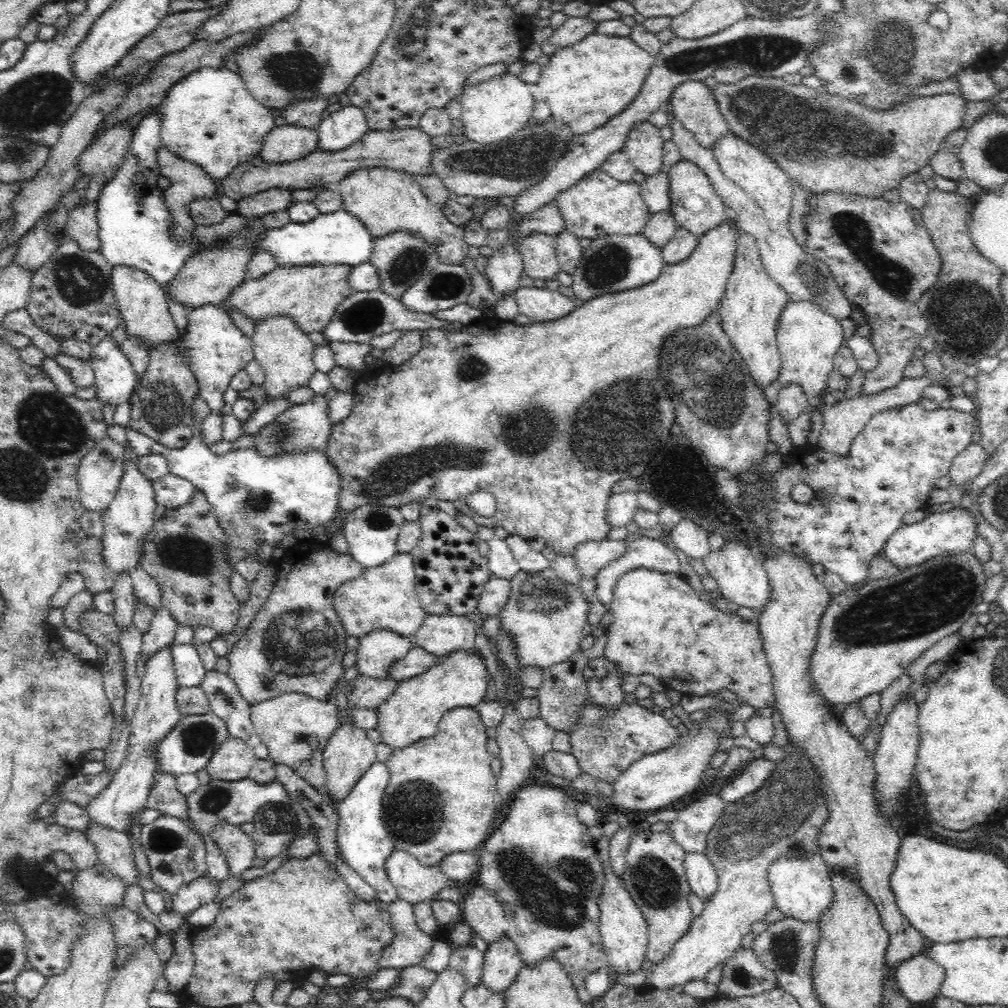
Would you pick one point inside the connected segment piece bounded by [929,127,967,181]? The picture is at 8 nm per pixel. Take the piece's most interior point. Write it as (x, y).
(945, 163)

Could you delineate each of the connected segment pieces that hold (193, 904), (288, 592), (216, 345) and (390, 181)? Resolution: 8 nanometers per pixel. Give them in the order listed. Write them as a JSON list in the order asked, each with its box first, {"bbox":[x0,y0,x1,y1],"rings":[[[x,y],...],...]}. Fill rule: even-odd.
[{"bbox":[172,875,221,916],"rings":[[[202,875],[191,884],[182,886],[178,893],[172,896],[172,910],[183,916],[188,916],[196,908],[212,902],[220,891],[221,881],[211,879],[207,875]]]},{"bbox":[226,540,364,704],"rings":[[[315,540],[300,541],[286,551],[286,568],[278,568],[278,580],[275,580],[270,598],[260,607],[242,638],[226,655],[230,663],[226,674],[234,681],[239,695],[248,704],[258,704],[262,700],[288,693],[300,693],[326,701],[329,700],[328,693],[332,687],[335,687],[345,673],[343,656],[347,652],[347,632],[339,616],[336,616],[332,601],[336,589],[360,576],[364,568],[349,553],[338,553],[322,546]]]},{"bbox":[174,304,255,448],"rings":[[[204,304],[198,306],[198,308],[188,310],[187,316],[187,325],[182,336],[179,336],[179,339],[174,341],[174,344],[177,346],[180,354],[183,354],[187,358],[187,365],[190,367],[190,370],[194,373],[196,377],[199,394],[208,408],[210,408],[210,414],[204,419],[202,423],[202,442],[206,447],[210,448],[215,444],[223,441],[223,414],[222,410],[225,406],[224,402],[224,392],[230,387],[230,380],[232,376],[240,370],[246,368],[248,362],[252,362],[255,359],[254,349],[252,346],[251,338],[246,337],[236,325],[232,322],[229,315],[222,311],[219,305],[214,304]]]},{"bbox":[335,168,470,265],"rings":[[[360,168],[354,169],[344,180],[340,180],[335,186],[343,201],[343,209],[355,216],[374,236],[386,236],[397,229],[407,229],[408,232],[415,232],[416,236],[423,236],[428,244],[434,244],[435,250],[439,253],[439,262],[442,264],[462,265],[464,258],[468,256],[470,245],[464,237],[464,227],[452,224],[441,211],[424,195],[418,184],[414,181],[414,175],[399,169],[392,168]]]}]

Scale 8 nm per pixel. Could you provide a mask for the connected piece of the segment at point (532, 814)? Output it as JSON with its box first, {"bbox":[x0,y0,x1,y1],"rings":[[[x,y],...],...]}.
{"bbox":[475,786,608,1006],"rings":[[[528,786],[516,790],[511,800],[510,812],[502,826],[494,831],[478,848],[479,872],[475,879],[492,894],[503,907],[510,928],[506,938],[510,939],[525,966],[538,965],[546,957],[556,958],[571,976],[571,983],[584,1006],[594,1000],[586,988],[584,978],[599,968],[608,967],[608,958],[599,932],[601,916],[598,899],[605,881],[597,850],[589,833],[589,828],[575,811],[575,800],[566,796],[562,790],[548,786]]]}

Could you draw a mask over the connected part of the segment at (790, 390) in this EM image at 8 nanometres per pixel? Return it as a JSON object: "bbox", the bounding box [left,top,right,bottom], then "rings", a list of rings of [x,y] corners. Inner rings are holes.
{"bbox":[772,384,810,425],"rings":[[[790,384],[778,391],[776,403],[772,406],[773,412],[786,425],[796,420],[800,414],[810,409],[808,399],[801,386]]]}

